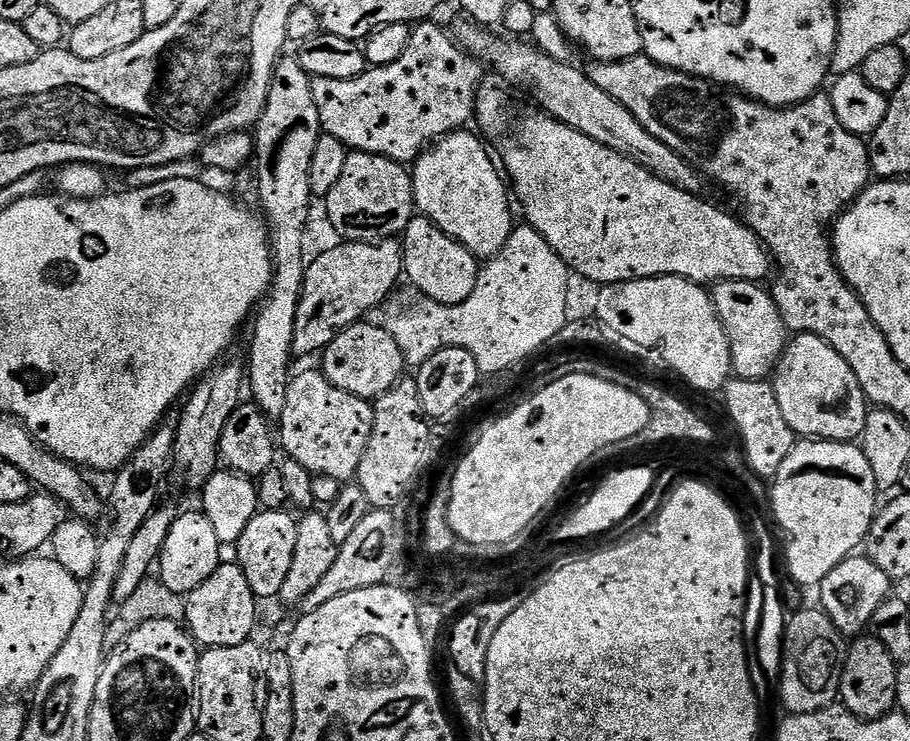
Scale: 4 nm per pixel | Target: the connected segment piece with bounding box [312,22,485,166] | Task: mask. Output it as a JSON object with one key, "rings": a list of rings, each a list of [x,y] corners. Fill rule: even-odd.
{"rings":[[[420,22],[413,27],[410,46],[398,62],[381,68],[369,67],[358,78],[315,78],[312,81],[314,106],[318,106],[320,127],[327,135],[338,138],[344,147],[354,152],[369,152],[390,158],[394,162],[411,165],[425,150],[443,136],[459,132],[473,119],[476,111],[476,92],[485,69],[482,64],[461,47],[453,33],[437,22]]]}

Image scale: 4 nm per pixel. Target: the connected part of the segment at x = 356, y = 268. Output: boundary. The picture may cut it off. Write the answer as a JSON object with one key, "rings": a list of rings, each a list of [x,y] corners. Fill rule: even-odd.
{"rings":[[[399,239],[375,240],[374,243],[336,242],[333,248],[328,248],[316,261],[309,263],[304,270],[304,292],[298,302],[296,321],[294,322],[294,342],[292,343],[293,357],[312,356],[323,353],[330,342],[344,328],[361,323],[367,314],[375,313],[376,309],[397,291],[399,280],[404,276],[404,246]]]}

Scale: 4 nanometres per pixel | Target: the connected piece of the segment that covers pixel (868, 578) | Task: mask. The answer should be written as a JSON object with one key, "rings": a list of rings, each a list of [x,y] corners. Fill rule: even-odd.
{"rings":[[[853,554],[834,566],[830,574],[826,574],[826,578],[818,586],[818,604],[844,637],[856,638],[871,625],[874,610],[878,610],[878,606],[889,599],[891,592],[888,591],[891,588],[894,588],[894,581],[885,572],[878,570],[878,566],[874,566],[867,554]]]}

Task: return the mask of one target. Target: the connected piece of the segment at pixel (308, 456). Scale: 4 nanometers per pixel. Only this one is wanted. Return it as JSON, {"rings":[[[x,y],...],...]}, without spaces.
{"rings":[[[297,371],[286,390],[286,410],[282,410],[278,421],[278,444],[287,459],[298,462],[298,466],[311,472],[313,476],[329,476],[348,482],[355,477],[362,462],[362,454],[366,450],[366,442],[370,442],[370,430],[373,426],[374,407],[369,401],[346,390],[338,390],[338,386],[329,382],[323,371]]]}

